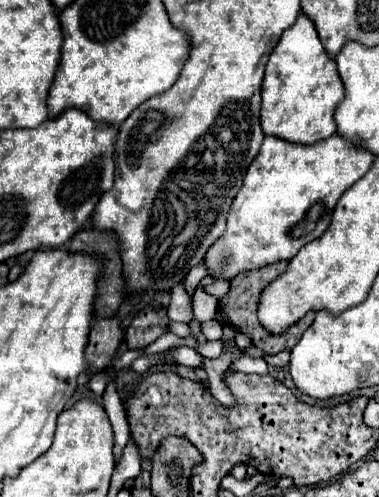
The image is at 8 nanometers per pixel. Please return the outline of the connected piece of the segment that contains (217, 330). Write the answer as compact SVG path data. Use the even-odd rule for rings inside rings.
M204 322L202 324L202 334L208 338L208 340L222 340L222 326L218 322Z

